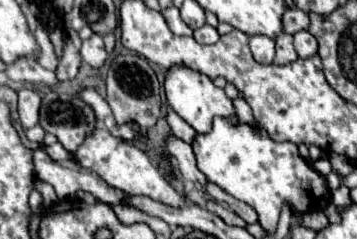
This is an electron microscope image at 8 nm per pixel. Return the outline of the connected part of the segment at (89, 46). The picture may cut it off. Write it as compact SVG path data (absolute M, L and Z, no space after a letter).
M92 34L88 40L82 42L80 56L84 62L88 62L92 68L102 68L106 62L106 50L104 50L104 40L98 34Z

